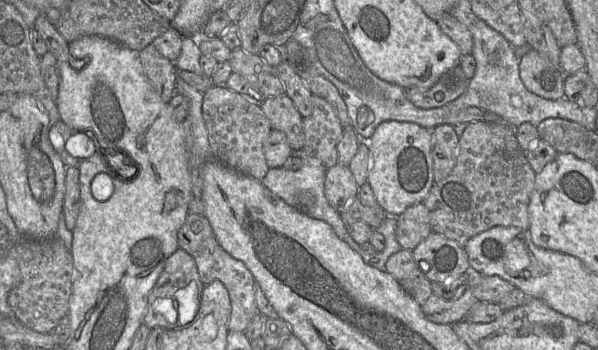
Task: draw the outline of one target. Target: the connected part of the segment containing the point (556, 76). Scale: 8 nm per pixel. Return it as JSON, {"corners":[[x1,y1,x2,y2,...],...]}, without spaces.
{"corners":[[530,49,521,57,519,74,530,92,548,100,564,98,565,73,535,49]]}

